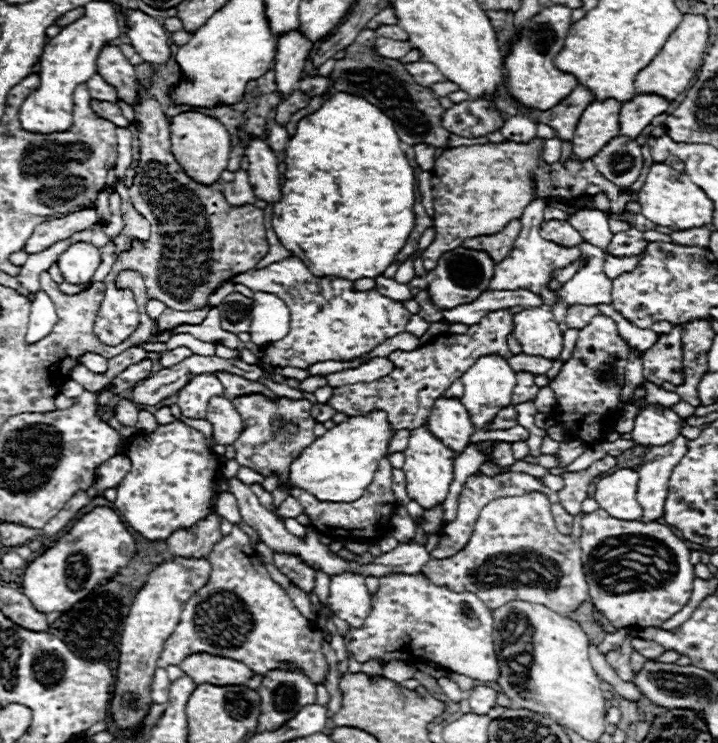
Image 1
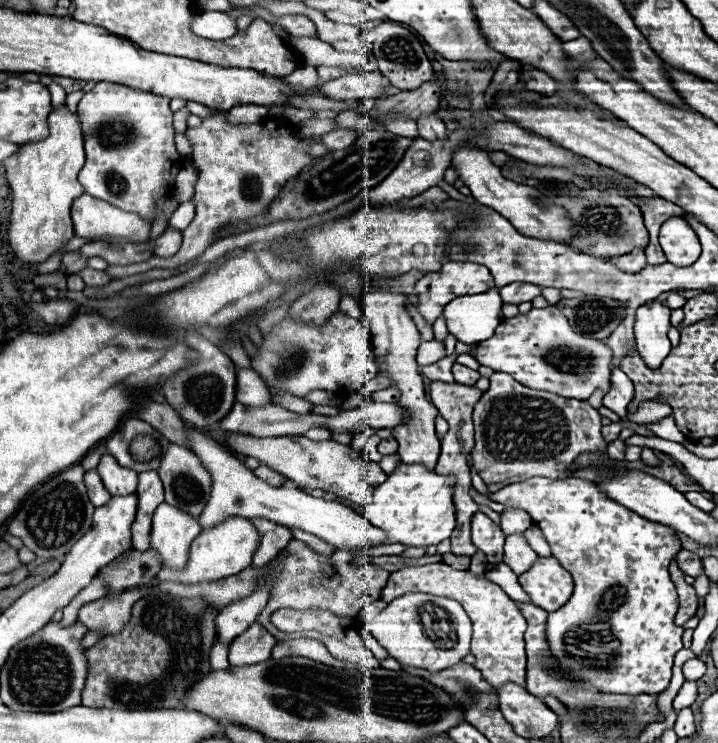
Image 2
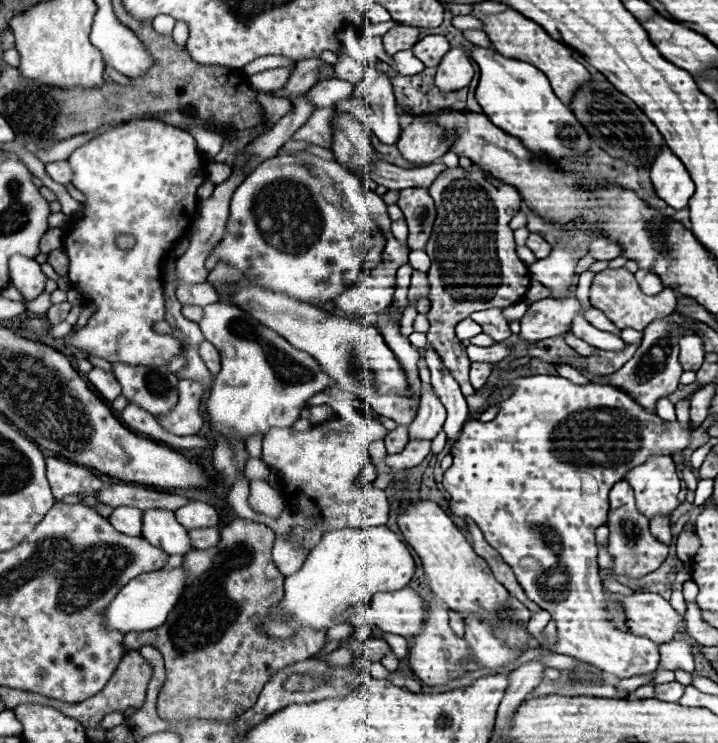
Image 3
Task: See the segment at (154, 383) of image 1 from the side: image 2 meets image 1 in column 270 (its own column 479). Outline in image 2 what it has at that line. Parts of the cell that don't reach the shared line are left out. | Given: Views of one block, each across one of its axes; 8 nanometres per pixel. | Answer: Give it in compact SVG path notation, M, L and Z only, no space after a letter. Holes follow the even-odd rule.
M454 364L452 366L452 374L454 374L454 382L458 384L464 384L464 386L474 386L480 378L478 372L466 368L466 366L460 366L460 364Z

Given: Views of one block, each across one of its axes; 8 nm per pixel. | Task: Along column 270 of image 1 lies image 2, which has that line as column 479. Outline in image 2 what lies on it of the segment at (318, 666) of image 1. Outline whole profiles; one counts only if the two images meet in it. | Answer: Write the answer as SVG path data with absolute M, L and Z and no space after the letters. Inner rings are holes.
M428 564L416 568L400 568L392 572L388 588L382 590L382 600L392 602L392 598L398 598L406 592L434 594L460 602L472 620L470 654L476 656L474 668L478 668L482 676L496 688L504 686L506 682L514 682L520 686L526 684L526 652L522 638L526 622L518 612L516 604L506 596L506 592L498 584L490 582L486 576L476 578L470 572L454 570L448 564Z

